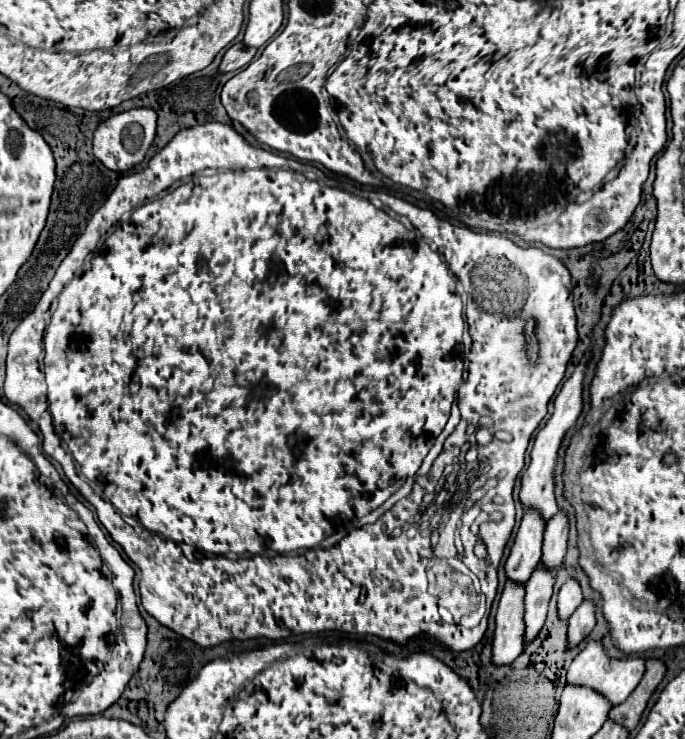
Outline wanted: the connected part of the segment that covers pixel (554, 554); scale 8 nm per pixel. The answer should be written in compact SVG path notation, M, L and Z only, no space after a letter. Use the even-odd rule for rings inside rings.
M556 513L544 531L544 545L542 545L542 565L556 573L562 567L566 555L566 541L568 541L568 517L564 513Z

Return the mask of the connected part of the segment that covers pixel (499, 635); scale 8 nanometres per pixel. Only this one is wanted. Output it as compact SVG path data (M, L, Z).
M506 583L496 613L496 629L492 641L492 665L496 667L514 663L514 659L522 653L522 637L524 637L522 599L524 587L518 587L516 583Z

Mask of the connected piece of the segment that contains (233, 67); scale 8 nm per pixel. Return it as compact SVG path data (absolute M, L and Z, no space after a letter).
M236 43L236 45L232 45L232 47L226 51L226 55L224 55L224 59L222 59L218 71L220 71L220 73L238 71L238 69L246 67L246 65L254 59L254 55L256 55L256 49L252 49L252 47L242 47L242 43Z

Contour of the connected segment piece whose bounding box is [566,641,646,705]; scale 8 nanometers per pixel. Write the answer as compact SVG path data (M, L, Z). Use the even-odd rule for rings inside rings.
M590 641L586 645L584 651L580 651L566 675L566 683L568 685L580 685L580 687L590 687L602 695L606 695L606 699L610 699L610 705L620 705L624 699L628 699L628 695L636 689L636 685L640 683L642 675L644 675L644 659L638 657L626 657L626 659L610 659L604 651L604 647L596 641Z

